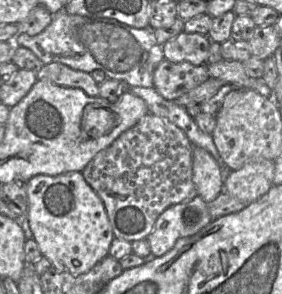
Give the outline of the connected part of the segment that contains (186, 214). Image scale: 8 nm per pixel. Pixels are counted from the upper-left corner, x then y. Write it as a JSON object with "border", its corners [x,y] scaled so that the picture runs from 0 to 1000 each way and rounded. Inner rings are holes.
{"border":[[[706,667],[589,707],[553,745],[518,816],[535,874],[571,874],[603,854],[631,813],[674,806],[752,752],[734,690]]]}

